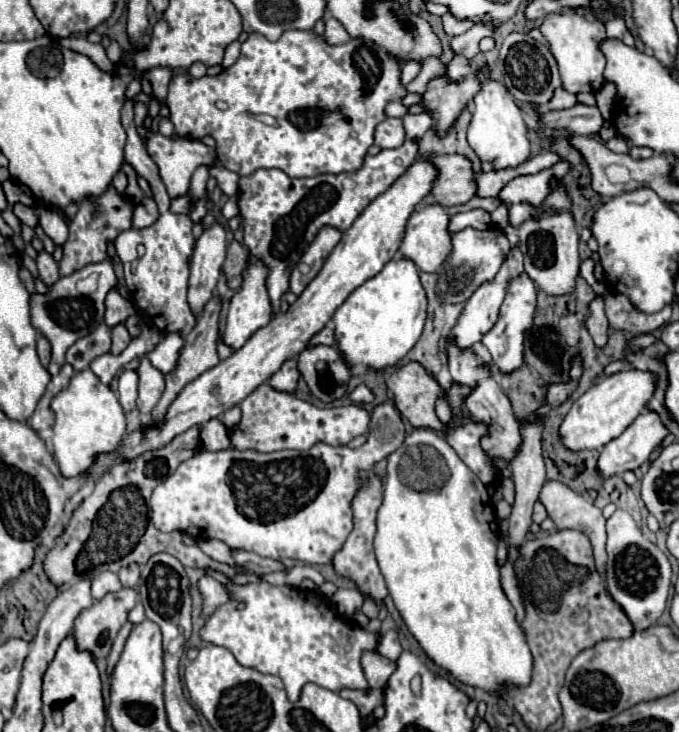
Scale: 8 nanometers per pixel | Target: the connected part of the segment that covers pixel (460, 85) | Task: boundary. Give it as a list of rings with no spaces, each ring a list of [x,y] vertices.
[[[442,76],[428,84],[428,90],[424,94],[424,104],[426,112],[436,120],[440,136],[450,130],[460,110],[468,104],[468,100],[476,96],[478,90],[480,90],[478,78],[468,78],[464,82],[448,82]]]

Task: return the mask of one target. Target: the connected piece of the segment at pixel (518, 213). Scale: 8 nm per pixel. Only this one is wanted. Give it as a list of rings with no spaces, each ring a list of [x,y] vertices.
[[[512,204],[508,214],[510,214],[510,224],[520,226],[524,220],[530,218],[530,204]]]

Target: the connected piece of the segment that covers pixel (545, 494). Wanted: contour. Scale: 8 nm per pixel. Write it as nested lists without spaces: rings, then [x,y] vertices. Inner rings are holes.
[[[548,480],[542,490],[540,490],[540,496],[538,500],[544,504],[544,508],[548,510],[548,516],[552,518],[552,522],[556,524],[556,528],[564,530],[564,528],[574,528],[574,530],[580,530],[584,532],[590,542],[592,542],[592,550],[594,550],[594,562],[596,562],[596,568],[600,572],[600,576],[604,578],[606,576],[606,518],[602,516],[602,510],[586,496],[570,490],[566,484],[562,482],[554,482],[554,480]]]

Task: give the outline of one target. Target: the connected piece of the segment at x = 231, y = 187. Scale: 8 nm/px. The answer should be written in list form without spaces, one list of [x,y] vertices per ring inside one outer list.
[[[218,164],[208,166],[208,172],[210,172],[212,178],[216,178],[218,188],[220,188],[224,194],[236,194],[236,182],[238,182],[238,178],[240,178],[238,174],[234,174],[234,172],[230,172],[228,168],[218,166]]]

